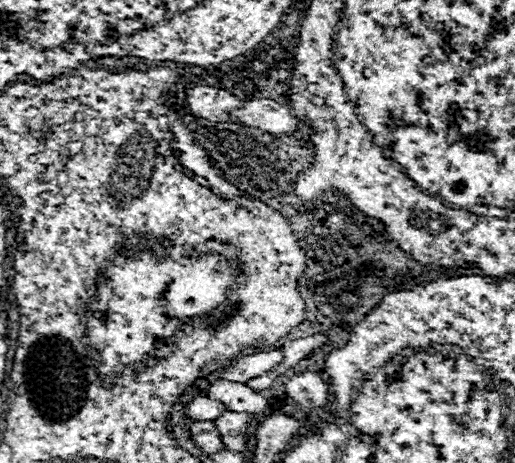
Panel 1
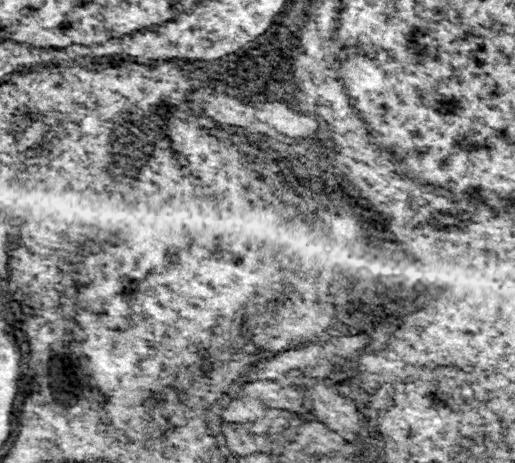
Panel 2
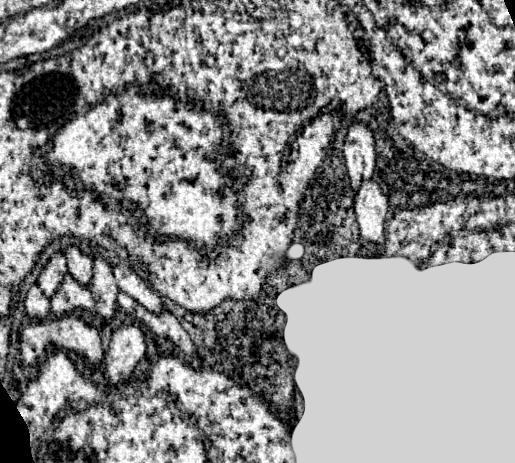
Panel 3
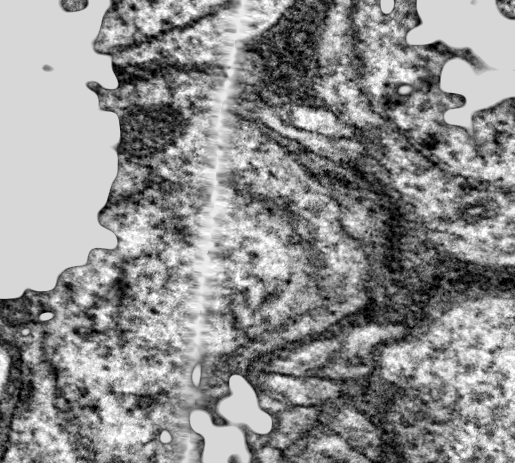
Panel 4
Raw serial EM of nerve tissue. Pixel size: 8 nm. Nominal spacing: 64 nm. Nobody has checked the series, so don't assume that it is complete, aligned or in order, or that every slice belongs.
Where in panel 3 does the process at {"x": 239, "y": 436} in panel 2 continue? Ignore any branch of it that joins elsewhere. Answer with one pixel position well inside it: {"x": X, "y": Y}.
{"x": 49, "y": 278}

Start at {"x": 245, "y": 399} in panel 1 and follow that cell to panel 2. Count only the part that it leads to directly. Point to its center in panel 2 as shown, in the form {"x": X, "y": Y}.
{"x": 289, "y": 399}

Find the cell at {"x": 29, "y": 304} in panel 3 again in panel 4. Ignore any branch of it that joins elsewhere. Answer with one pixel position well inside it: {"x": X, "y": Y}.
{"x": 273, "y": 462}

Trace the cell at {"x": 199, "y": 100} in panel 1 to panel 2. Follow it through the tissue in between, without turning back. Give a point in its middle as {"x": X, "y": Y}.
{"x": 228, "y": 111}

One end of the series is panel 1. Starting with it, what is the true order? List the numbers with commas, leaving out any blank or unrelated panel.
1, 3, 2, 4

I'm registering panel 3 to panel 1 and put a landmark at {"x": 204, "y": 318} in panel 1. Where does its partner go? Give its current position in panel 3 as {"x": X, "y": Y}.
{"x": 157, "y": 215}

